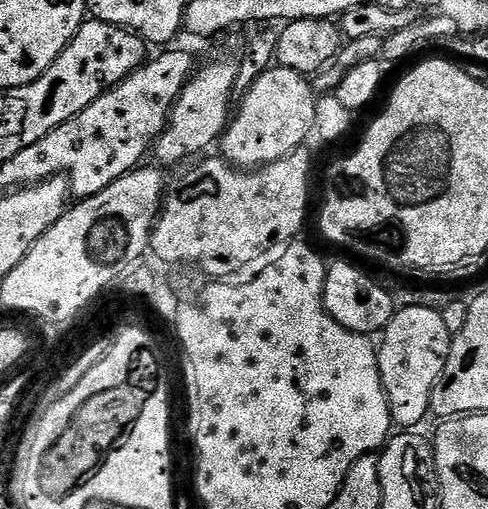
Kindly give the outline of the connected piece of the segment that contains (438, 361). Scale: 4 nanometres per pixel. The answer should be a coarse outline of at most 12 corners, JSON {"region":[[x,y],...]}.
{"region":[[397,309],[376,359],[392,421],[429,417],[453,337],[441,311]]}

